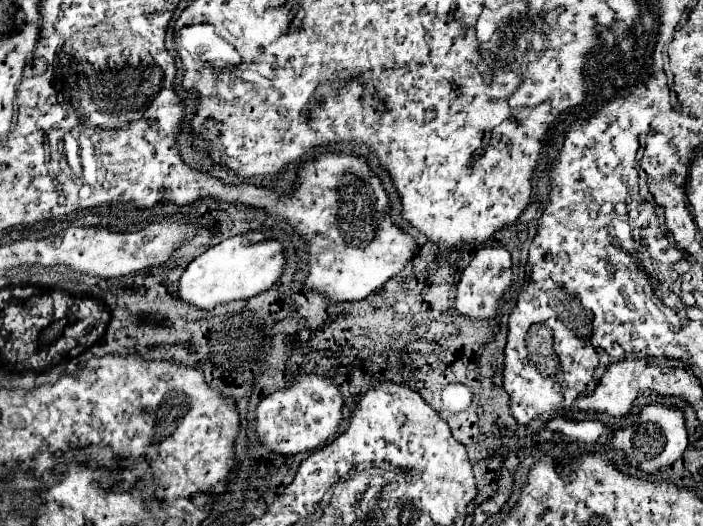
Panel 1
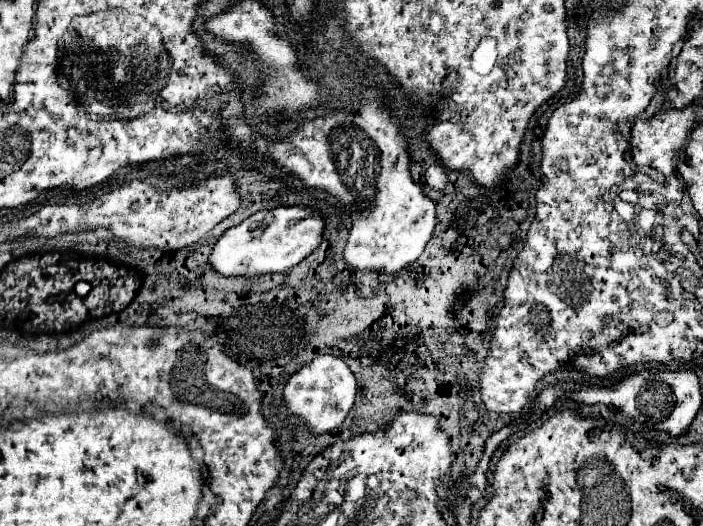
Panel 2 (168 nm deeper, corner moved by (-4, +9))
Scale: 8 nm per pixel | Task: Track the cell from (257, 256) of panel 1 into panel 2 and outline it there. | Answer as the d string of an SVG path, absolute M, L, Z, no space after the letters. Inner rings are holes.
M278 206L246 218L242 224L226 230L216 242L210 264L222 276L258 276L286 272L310 256L322 242L324 218L308 206Z

